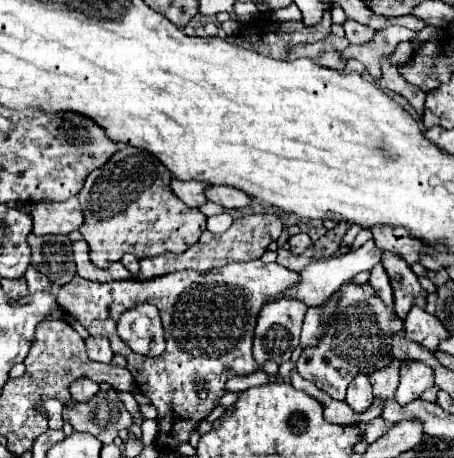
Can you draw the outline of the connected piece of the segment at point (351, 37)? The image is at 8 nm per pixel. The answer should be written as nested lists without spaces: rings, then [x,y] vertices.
[[[347,20],[343,28],[345,28],[345,36],[347,36],[349,44],[365,44],[365,42],[371,42],[373,36],[375,36],[373,28],[357,24],[353,20]]]

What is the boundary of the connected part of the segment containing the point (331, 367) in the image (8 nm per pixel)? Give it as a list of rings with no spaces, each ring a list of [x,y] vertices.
[[[343,284],[337,290],[337,308],[327,320],[327,330],[315,346],[303,348],[303,354],[297,362],[297,372],[317,384],[321,390],[331,394],[335,400],[345,400],[349,382],[359,374],[369,374],[373,370],[385,368],[385,362],[391,362],[391,340],[397,330],[403,328],[403,320],[397,318],[395,310],[387,308],[381,298],[375,294],[371,284]]]

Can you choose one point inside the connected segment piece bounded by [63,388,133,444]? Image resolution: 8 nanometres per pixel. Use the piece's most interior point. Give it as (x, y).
(103, 416)

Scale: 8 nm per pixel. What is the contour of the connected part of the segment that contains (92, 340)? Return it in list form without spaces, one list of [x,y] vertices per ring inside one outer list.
[[[89,336],[85,340],[85,346],[87,346],[87,356],[95,362],[105,362],[109,364],[111,358],[113,358],[113,352],[111,352],[111,346],[105,338],[101,336]]]

